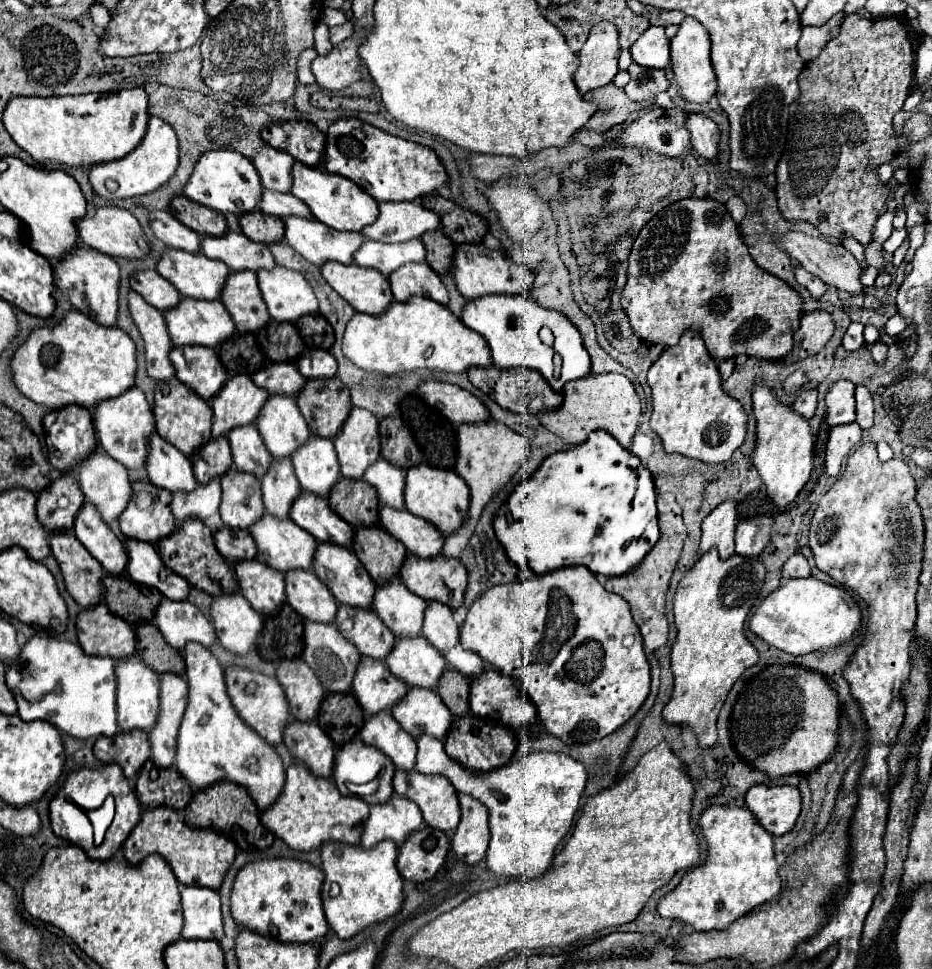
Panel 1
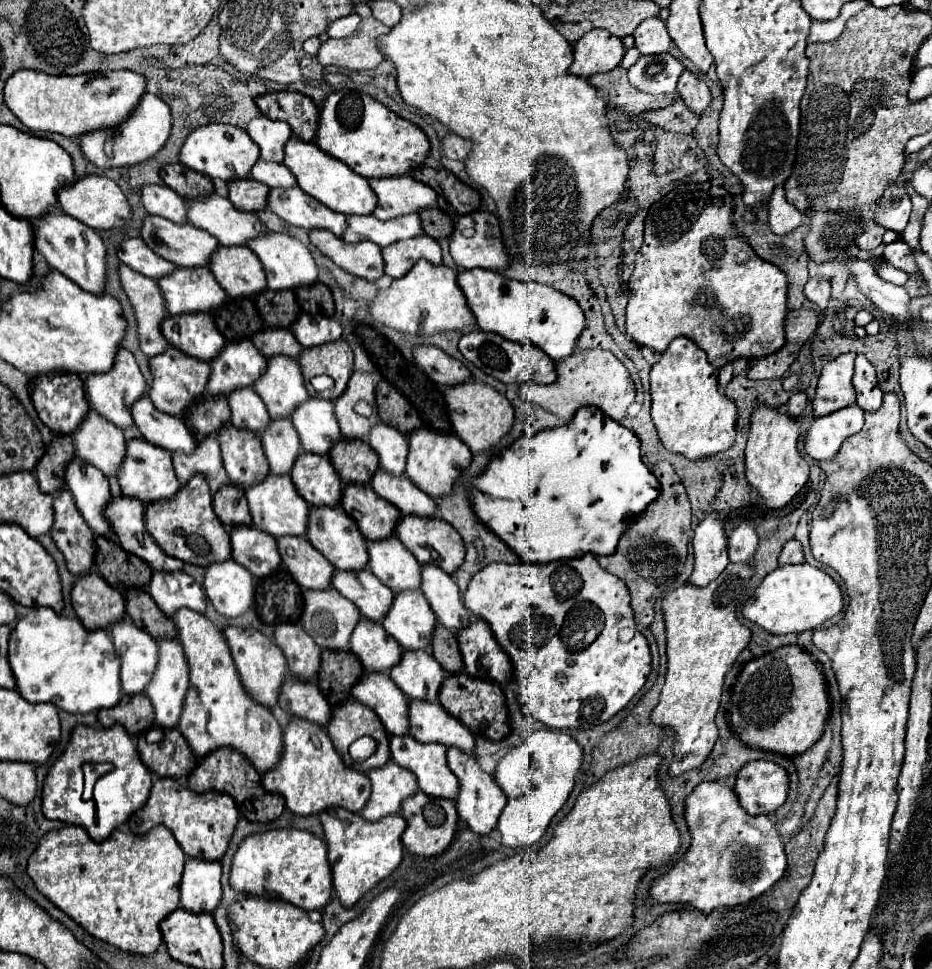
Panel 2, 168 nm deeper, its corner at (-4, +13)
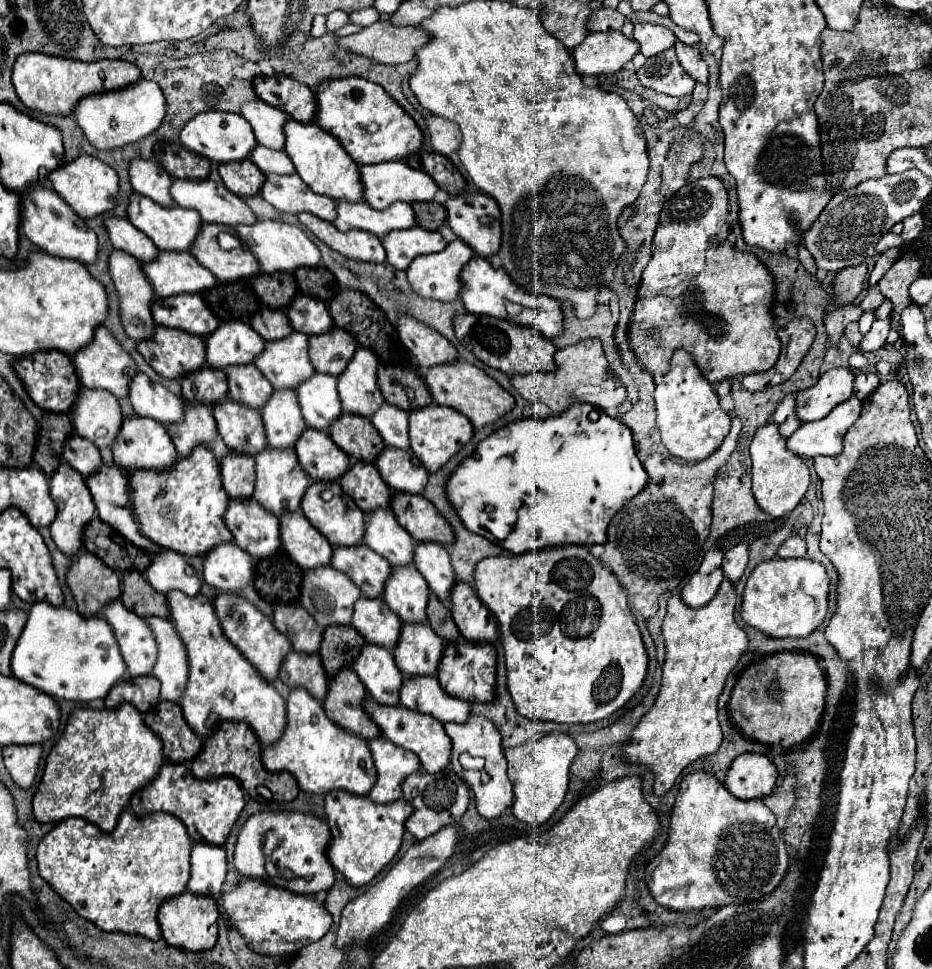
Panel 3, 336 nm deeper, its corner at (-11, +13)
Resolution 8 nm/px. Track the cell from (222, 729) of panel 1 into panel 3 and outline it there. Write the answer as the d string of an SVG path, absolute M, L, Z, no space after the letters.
M180 590L166 594L166 598L170 620L188 652L188 684L180 698L188 726L198 736L206 738L212 734L210 716L216 714L220 720L248 722L262 744L272 744L278 740L286 726L286 702L276 692L272 682L262 678L260 672L246 660L246 656L224 636L212 602L202 594L190 598Z

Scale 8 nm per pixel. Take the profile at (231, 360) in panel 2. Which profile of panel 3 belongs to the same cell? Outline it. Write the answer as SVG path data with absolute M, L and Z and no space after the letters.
M238 320L220 322L220 326L204 336L206 364L210 368L226 368L230 364L250 364L264 350L264 340L250 324Z

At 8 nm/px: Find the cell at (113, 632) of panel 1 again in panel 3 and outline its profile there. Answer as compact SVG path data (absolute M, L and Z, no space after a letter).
M84 548L72 558L66 584L72 590L78 612L84 616L98 614L110 600L120 596L120 574Z

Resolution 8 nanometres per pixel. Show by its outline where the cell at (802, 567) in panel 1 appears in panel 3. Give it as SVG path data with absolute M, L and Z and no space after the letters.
M790 536L780 548L778 548L780 558L804 558L806 556L806 542L800 536Z

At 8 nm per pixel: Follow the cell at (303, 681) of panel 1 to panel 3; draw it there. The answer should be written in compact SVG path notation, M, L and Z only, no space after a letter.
M298 604L294 606L274 606L274 626L288 636L296 652L316 654L322 642L322 628L314 618Z

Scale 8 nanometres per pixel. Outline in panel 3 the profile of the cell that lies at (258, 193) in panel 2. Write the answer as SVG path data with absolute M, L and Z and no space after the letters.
M246 158L246 162L226 162L218 168L224 186L228 186L238 196L252 196L260 192L264 174Z

